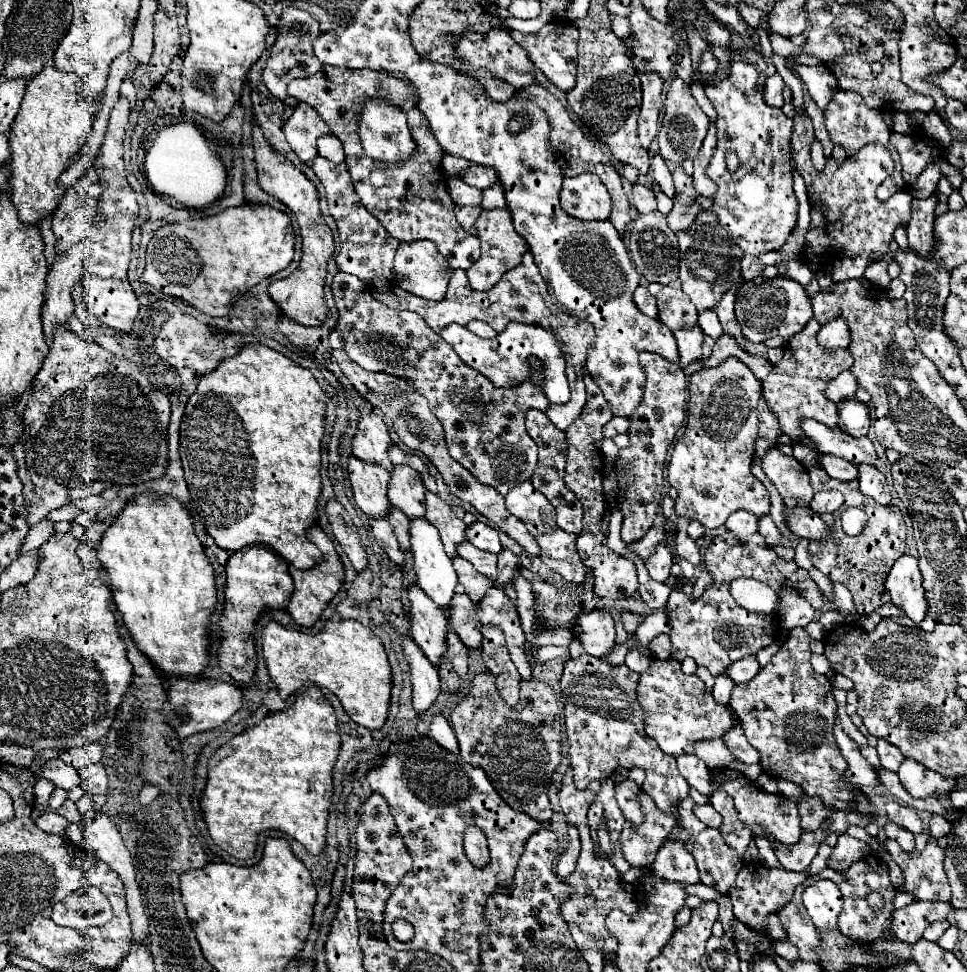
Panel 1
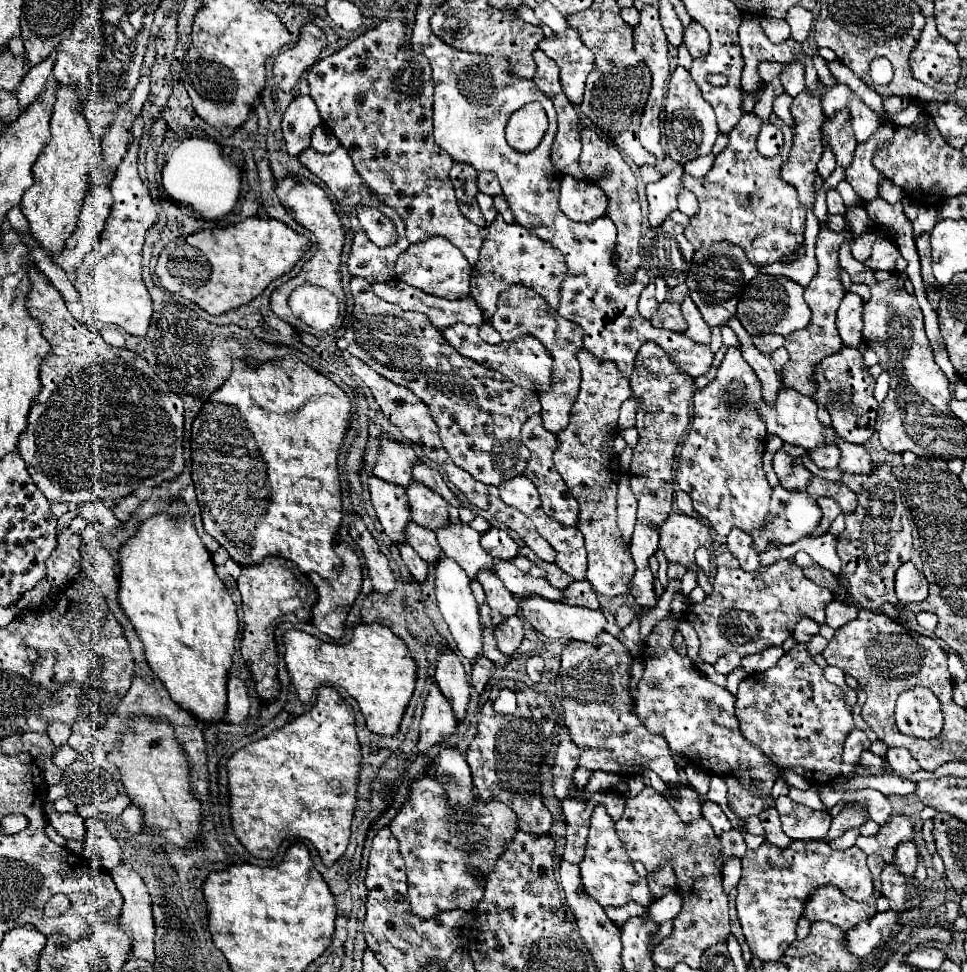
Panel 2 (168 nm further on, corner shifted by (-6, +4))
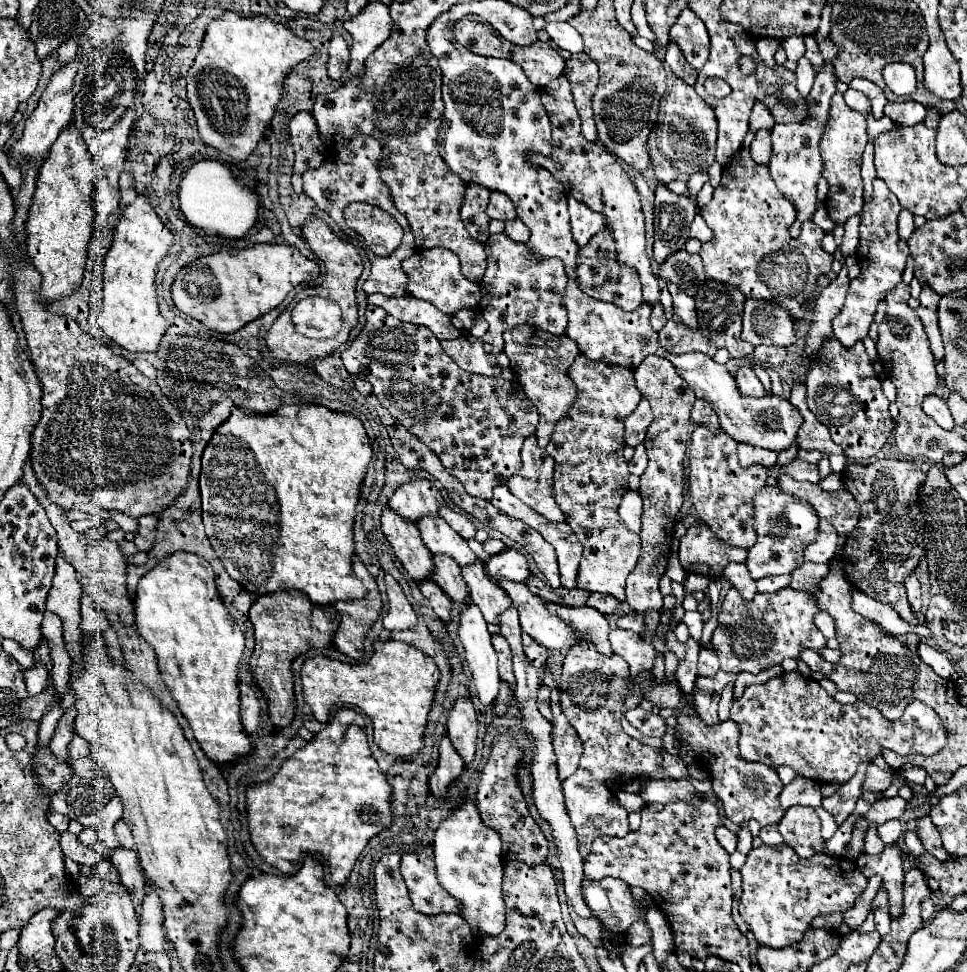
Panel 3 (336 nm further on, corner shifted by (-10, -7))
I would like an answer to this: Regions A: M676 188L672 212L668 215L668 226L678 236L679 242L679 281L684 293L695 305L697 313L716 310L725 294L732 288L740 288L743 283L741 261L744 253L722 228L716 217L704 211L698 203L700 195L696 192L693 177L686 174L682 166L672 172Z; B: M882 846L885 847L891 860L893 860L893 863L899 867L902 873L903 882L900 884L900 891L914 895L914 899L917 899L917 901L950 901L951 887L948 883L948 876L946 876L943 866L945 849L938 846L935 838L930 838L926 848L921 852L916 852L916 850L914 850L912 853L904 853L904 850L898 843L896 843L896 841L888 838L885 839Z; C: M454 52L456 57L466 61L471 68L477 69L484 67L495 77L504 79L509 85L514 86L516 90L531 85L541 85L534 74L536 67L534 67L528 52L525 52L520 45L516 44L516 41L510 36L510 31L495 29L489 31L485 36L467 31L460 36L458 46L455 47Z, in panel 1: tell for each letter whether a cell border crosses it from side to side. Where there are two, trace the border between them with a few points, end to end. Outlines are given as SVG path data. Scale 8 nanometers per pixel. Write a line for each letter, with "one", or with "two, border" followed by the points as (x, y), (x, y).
A: two, border (704, 211), (695, 219), (687, 231), (680, 231), (677, 234)
B: one
C: one

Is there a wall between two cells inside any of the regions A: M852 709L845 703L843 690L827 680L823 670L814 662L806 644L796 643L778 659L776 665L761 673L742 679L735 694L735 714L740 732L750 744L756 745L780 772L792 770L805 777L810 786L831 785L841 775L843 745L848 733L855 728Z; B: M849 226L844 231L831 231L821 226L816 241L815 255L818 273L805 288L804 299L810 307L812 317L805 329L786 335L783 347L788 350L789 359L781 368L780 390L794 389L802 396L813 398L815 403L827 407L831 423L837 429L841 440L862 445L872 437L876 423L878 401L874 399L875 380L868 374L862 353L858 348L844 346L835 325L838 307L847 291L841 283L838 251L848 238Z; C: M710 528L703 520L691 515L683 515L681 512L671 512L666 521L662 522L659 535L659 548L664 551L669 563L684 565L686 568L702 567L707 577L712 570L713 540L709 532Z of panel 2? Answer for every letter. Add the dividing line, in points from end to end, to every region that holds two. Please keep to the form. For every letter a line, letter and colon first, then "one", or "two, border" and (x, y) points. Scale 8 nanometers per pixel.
A: one
B: two, border (845, 346), (826, 356), (813, 370), (812, 377), (817, 384), (817, 390), (813, 397)
C: two, border (711, 550), (701, 545), (693, 553), (695, 564)

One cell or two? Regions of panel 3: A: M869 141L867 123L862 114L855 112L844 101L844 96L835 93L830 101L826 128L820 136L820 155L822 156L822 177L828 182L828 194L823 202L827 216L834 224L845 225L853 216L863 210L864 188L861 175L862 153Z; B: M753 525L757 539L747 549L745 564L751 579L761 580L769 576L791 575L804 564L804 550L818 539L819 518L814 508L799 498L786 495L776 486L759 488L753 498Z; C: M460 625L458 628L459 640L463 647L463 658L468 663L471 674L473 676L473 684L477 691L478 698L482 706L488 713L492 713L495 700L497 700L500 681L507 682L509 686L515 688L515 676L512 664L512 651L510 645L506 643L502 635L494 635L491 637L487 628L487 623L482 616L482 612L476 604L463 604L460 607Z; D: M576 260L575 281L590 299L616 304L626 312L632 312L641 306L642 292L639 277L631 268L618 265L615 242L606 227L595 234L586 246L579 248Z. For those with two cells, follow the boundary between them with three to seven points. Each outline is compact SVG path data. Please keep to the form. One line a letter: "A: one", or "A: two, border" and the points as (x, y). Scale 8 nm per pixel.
A: one
B: one
C: two, border (491, 637), (491, 645), (496, 653), (498, 672), (501, 679)
D: one

